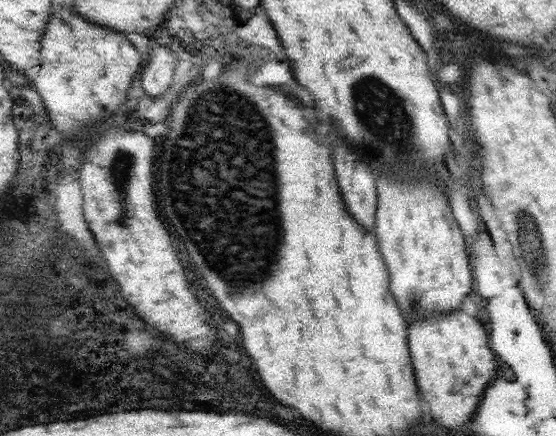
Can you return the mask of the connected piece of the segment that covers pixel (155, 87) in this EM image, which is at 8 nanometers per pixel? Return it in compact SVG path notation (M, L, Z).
M156 46L150 52L150 60L146 64L146 70L140 76L142 88L146 92L146 96L160 100L160 96L166 94L166 88L170 84L170 76L172 70L176 68L176 56L172 56L172 52L168 52L168 48L164 46Z

